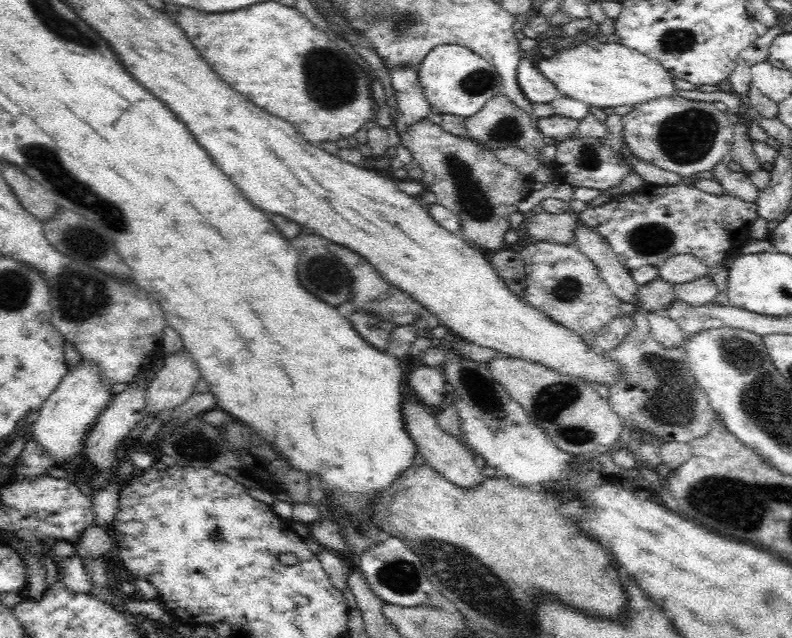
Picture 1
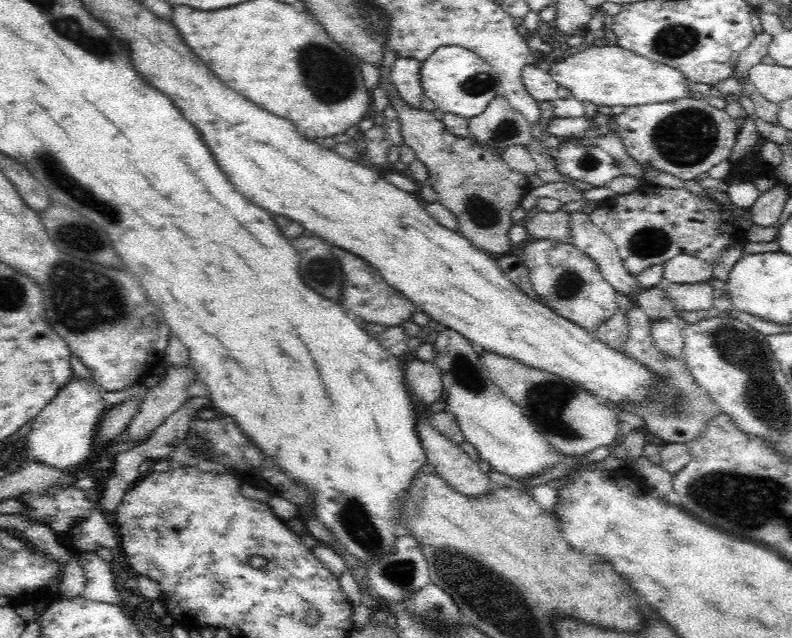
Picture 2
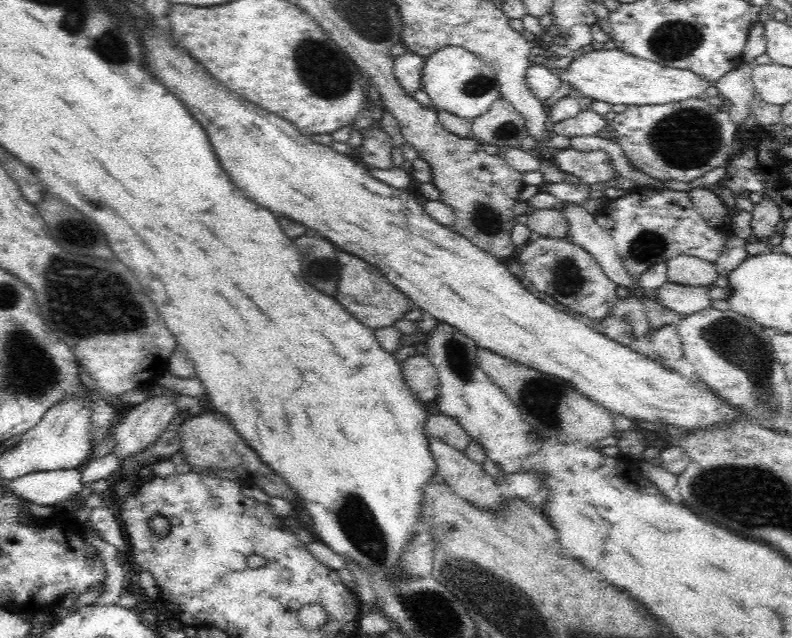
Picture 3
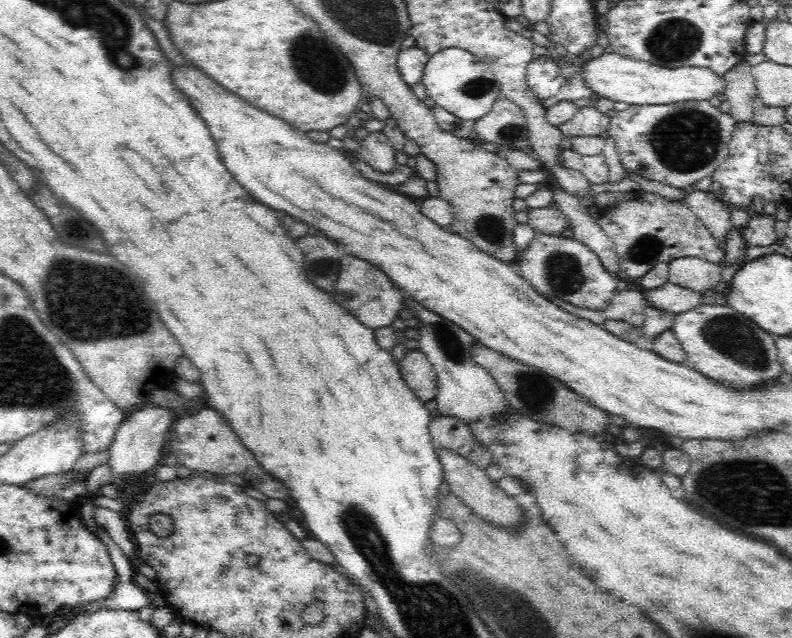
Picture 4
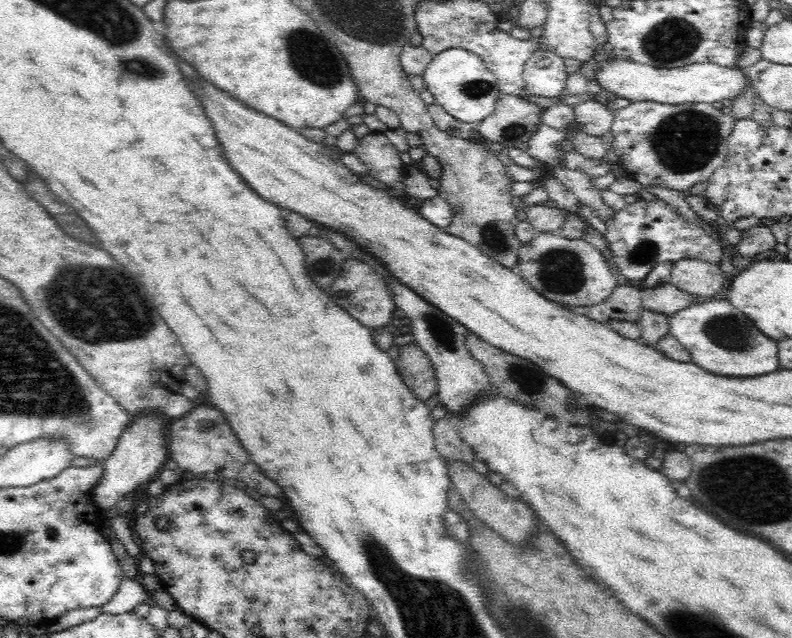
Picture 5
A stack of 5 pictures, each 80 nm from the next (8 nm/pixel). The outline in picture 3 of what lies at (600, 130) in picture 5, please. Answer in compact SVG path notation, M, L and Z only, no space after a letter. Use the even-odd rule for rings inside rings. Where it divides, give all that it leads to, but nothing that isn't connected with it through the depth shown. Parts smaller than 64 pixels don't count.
M583 109L575 118L568 118L563 122L550 124L554 134L561 134L572 138L573 136L594 136L600 130L606 129L607 116L596 113L594 110Z

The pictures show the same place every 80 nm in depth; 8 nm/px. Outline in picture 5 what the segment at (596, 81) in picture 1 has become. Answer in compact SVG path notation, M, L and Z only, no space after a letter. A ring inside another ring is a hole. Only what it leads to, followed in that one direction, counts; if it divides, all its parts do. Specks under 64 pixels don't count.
M628 60L610 61L603 63L603 67L594 79L604 90L609 90L613 97L627 98L631 102L660 102L661 104L691 104L691 103L712 103L723 100L734 100L740 94L751 89L747 74L742 71L742 67L722 67L712 62L694 63L681 66L680 68L656 68L648 64L640 64Z

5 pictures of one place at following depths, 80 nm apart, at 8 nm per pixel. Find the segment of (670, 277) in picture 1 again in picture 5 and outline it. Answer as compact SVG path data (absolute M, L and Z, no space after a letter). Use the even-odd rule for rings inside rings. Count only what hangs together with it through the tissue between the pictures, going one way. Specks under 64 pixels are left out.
M684 259L673 263L670 284L696 296L713 297L723 288L725 276L718 264Z

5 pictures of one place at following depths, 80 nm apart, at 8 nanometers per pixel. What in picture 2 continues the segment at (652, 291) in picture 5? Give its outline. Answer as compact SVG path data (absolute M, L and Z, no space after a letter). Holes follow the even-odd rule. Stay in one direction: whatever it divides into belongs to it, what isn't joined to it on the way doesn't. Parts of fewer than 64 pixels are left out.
M664 279L659 285L677 310L696 312L696 310L708 310L713 307L712 291L714 289L708 282L676 284Z

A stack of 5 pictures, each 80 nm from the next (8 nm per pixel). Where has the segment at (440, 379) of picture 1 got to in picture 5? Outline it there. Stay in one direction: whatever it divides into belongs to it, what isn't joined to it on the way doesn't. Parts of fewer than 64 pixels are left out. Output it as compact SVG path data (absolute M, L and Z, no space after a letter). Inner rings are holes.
M412 338L398 342L399 357L395 361L404 384L422 401L437 392L437 379L430 357Z

